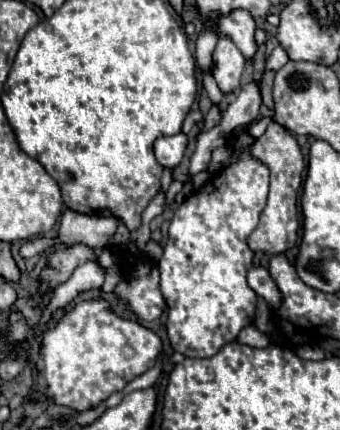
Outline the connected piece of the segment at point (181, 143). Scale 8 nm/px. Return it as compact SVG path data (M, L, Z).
M178 133L178 135L172 135L172 137L160 137L154 141L154 155L158 159L158 163L162 167L168 167L168 169L174 169L182 155L184 155L184 149L186 149L186 135L184 133Z

